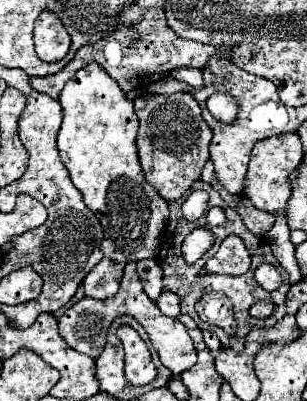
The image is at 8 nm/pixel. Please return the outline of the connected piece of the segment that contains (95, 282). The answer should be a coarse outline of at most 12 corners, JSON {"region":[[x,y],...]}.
{"region":[[104,257],[84,279],[88,297],[112,297],[124,265]]}

